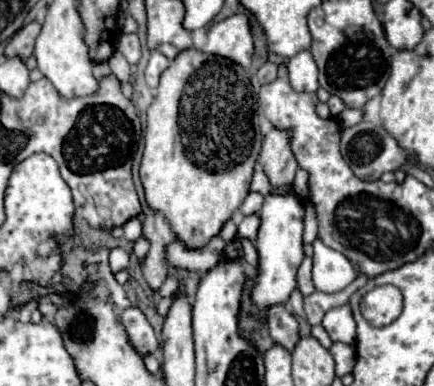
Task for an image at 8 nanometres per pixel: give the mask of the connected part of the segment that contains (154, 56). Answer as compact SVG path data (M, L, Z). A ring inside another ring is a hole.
M153 50L153 52L151 52L151 58L149 58L149 64L147 64L147 68L145 68L145 78L147 78L147 84L149 84L151 88L157 88L159 76L161 76L161 72L163 72L167 66L169 66L169 60L167 60L161 52Z

